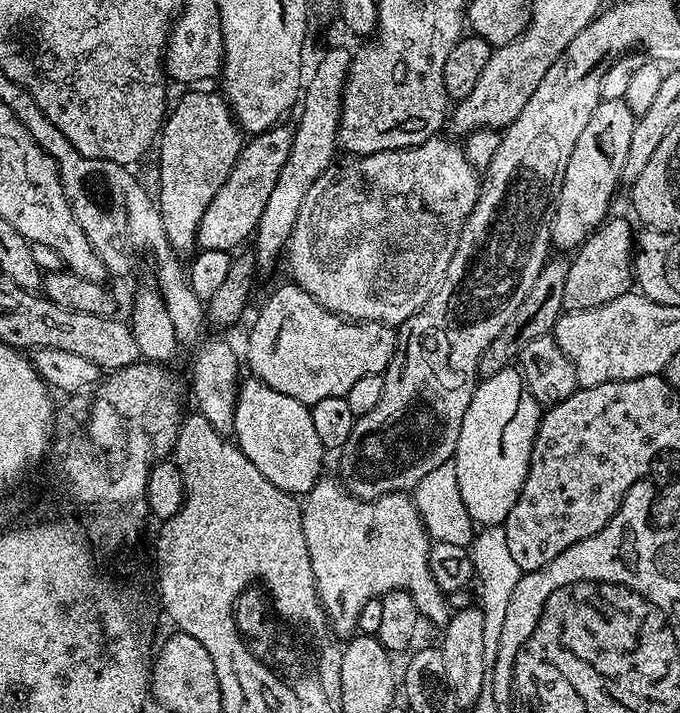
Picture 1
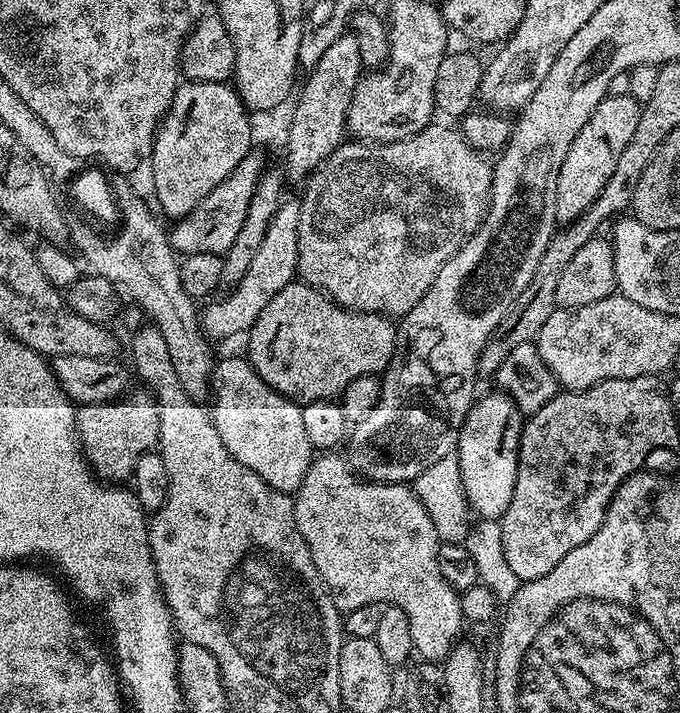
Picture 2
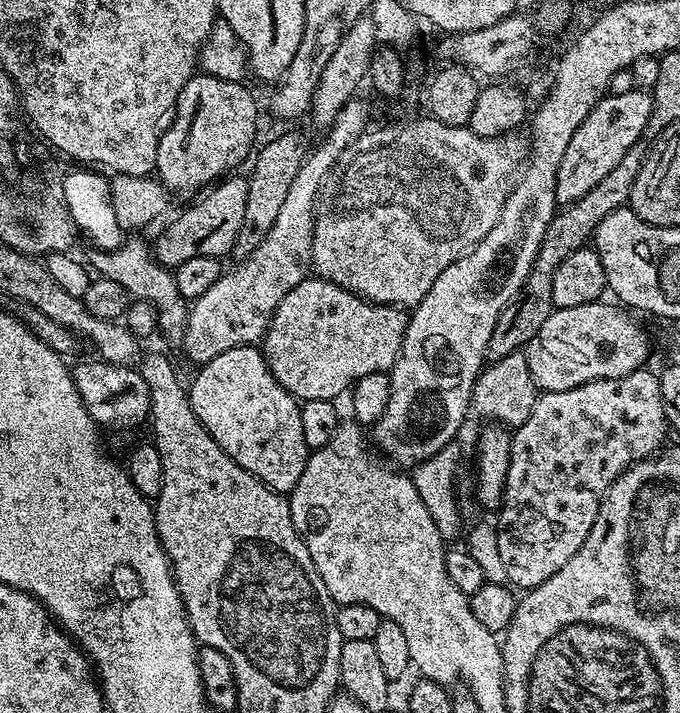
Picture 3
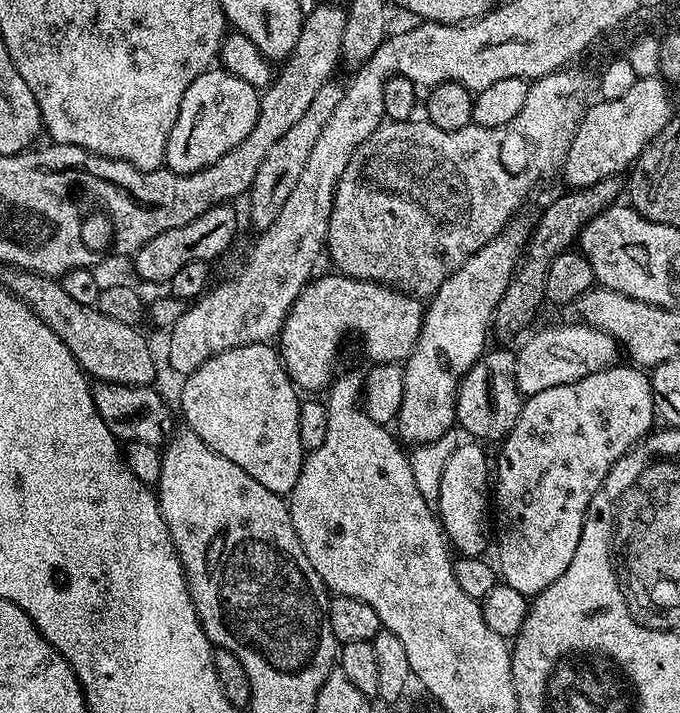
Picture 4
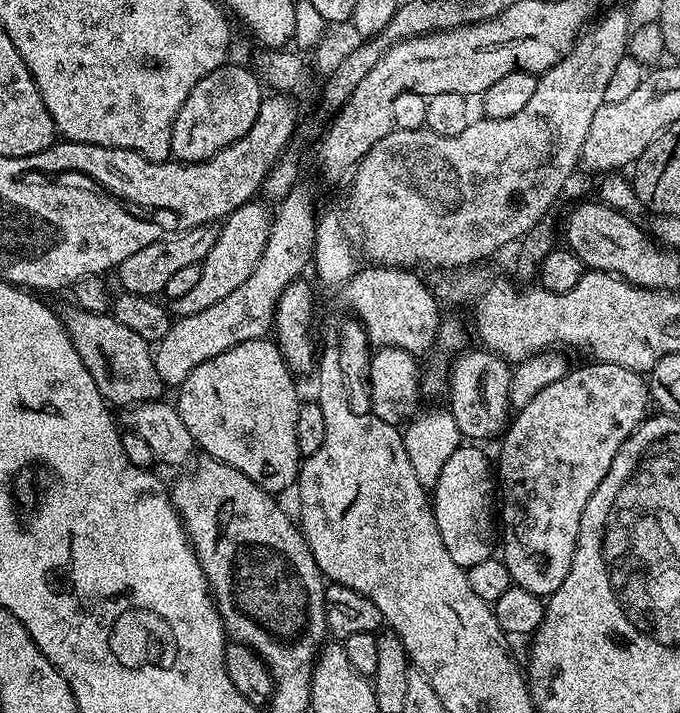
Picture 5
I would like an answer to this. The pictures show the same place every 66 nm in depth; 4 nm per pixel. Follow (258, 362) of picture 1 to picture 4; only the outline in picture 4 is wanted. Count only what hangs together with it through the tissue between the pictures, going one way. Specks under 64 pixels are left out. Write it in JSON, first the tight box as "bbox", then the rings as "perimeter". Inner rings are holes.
{"bbox":[278,274,425,394],"perimeter":[[[339,274],[331,275],[332,276],[317,275],[315,278],[309,280],[306,287],[298,294],[298,298],[290,306],[288,317],[284,319],[284,325],[281,326],[278,337],[278,351],[281,360],[284,362],[284,369],[288,372],[288,377],[292,379],[292,382],[296,385],[297,389],[304,391],[305,388],[305,390],[308,391],[305,393],[308,394],[319,393],[316,392],[319,388],[324,390],[331,385],[334,379],[334,373],[337,371],[337,369],[335,370],[336,355],[340,352],[340,343],[342,343],[347,336],[357,336],[357,338],[360,339],[360,344],[364,347],[364,352],[369,356],[369,361],[371,361],[372,364],[395,364],[408,359],[409,354],[418,342],[418,334],[422,330],[422,322],[424,321],[425,305],[410,292],[401,292],[398,288],[392,288],[388,284],[380,284],[376,280],[359,280],[358,278],[350,278],[349,276],[342,276]]]}

